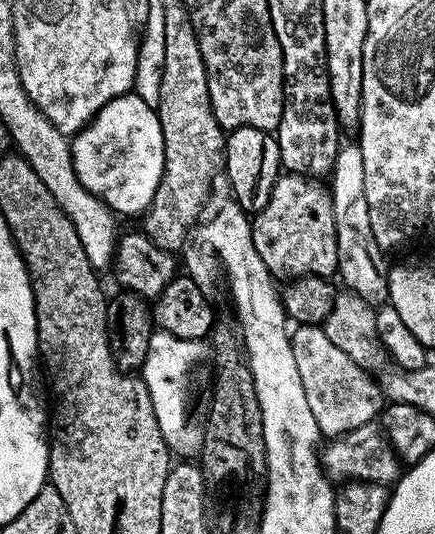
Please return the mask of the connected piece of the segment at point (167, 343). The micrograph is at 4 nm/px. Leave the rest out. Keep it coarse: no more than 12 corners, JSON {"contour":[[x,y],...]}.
{"contour":[[158,329],[140,377],[166,446],[199,450],[186,424],[186,394],[203,340]]}

